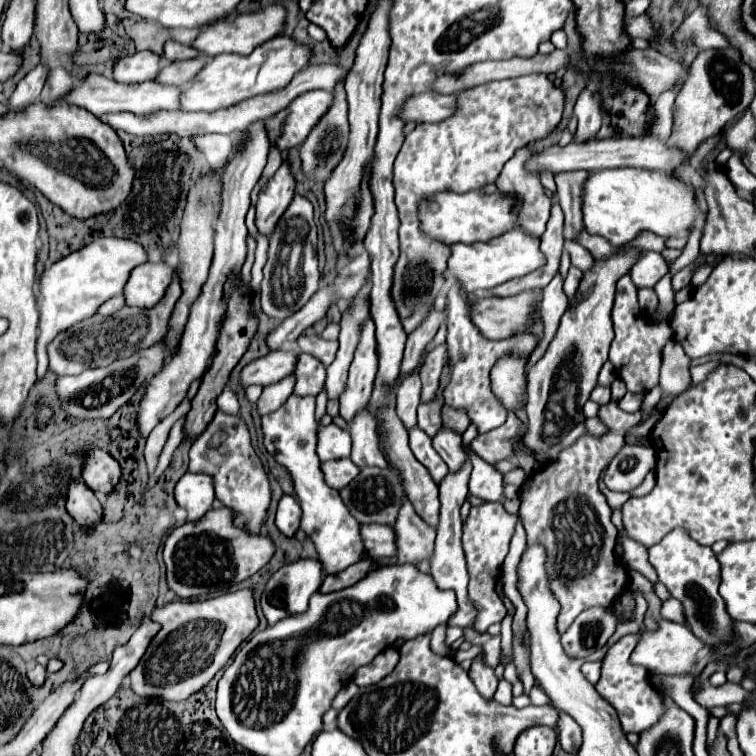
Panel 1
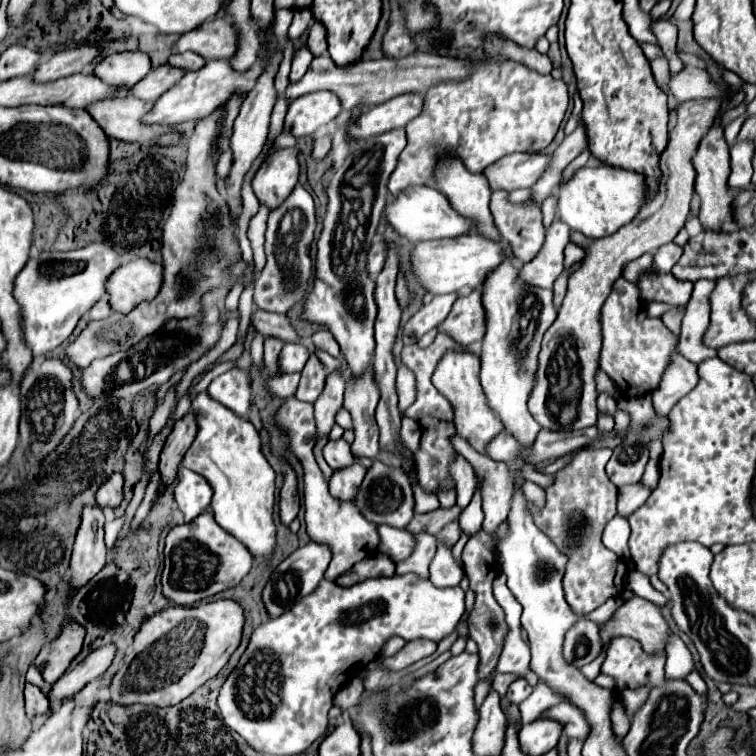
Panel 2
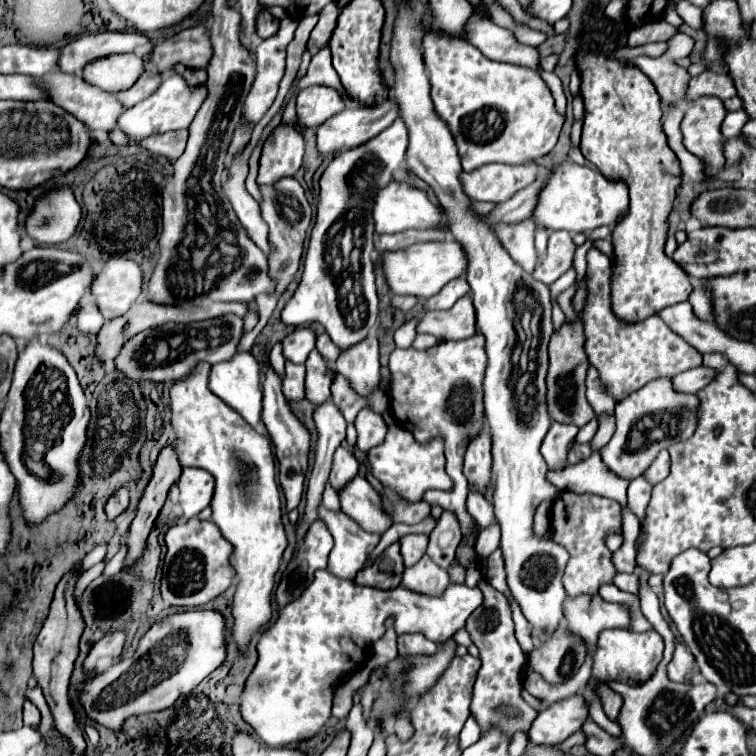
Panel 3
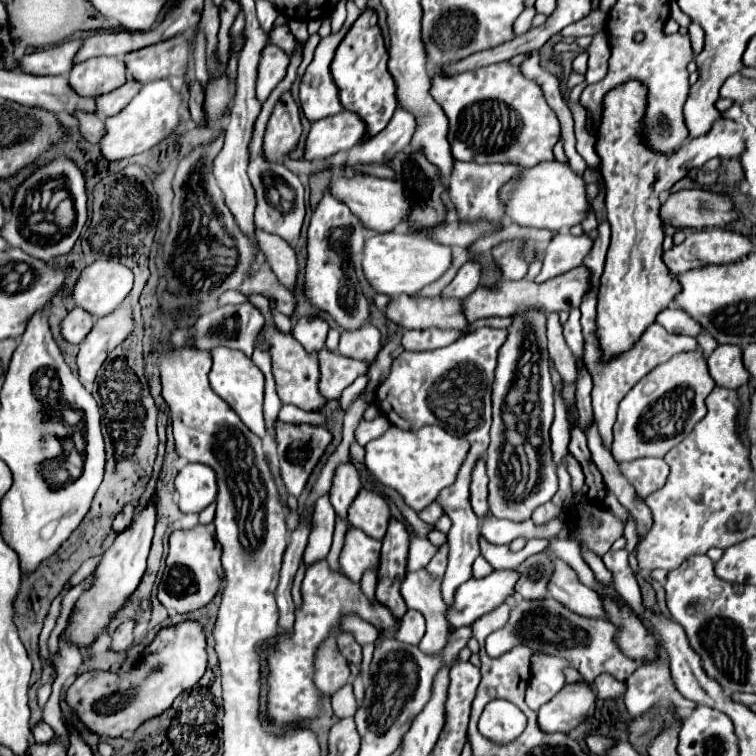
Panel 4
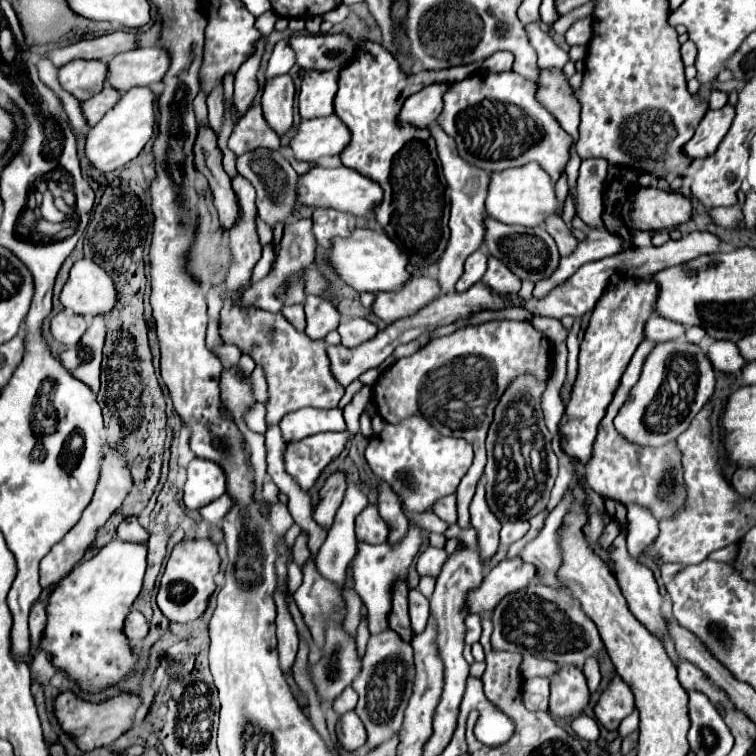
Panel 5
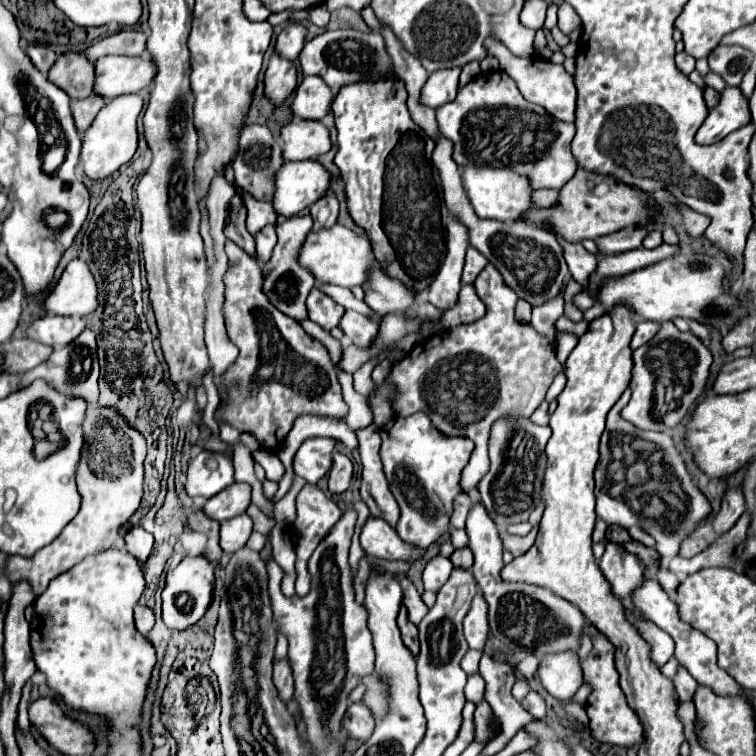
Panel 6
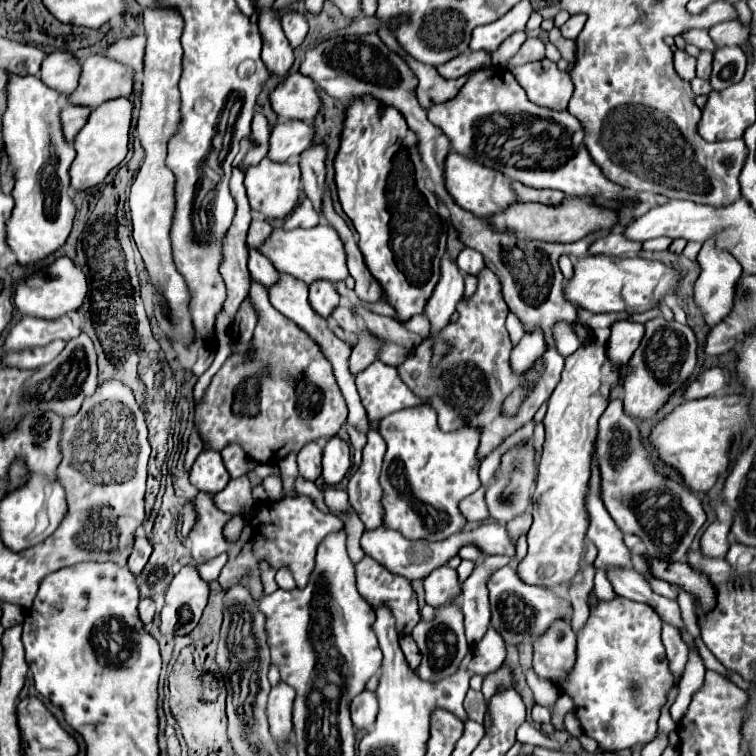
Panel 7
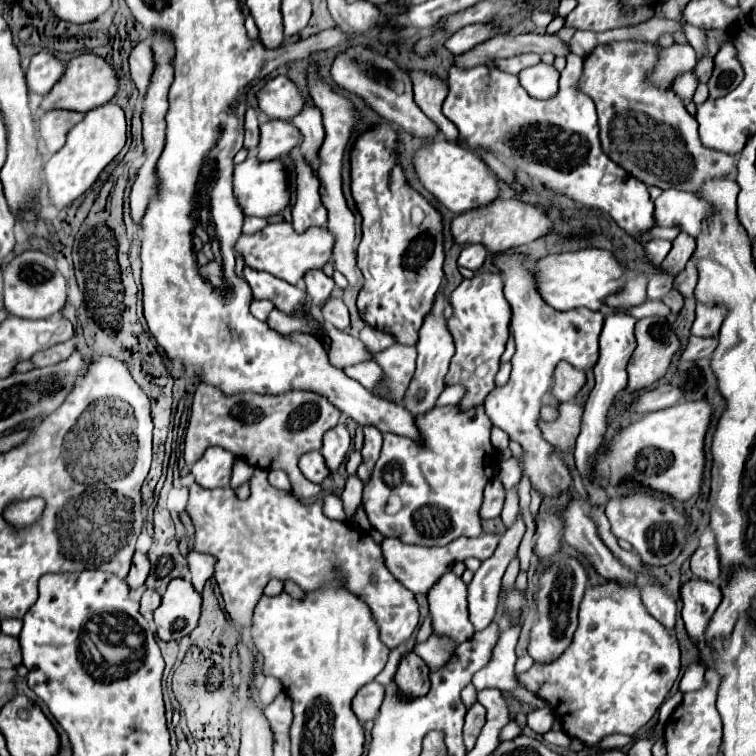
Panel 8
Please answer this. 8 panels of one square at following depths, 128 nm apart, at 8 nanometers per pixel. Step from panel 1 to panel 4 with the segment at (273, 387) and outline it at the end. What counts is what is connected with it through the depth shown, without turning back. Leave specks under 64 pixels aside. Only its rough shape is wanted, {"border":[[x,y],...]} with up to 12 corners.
{"border":[[260,330],[282,404],[320,410],[316,352],[292,334]]}

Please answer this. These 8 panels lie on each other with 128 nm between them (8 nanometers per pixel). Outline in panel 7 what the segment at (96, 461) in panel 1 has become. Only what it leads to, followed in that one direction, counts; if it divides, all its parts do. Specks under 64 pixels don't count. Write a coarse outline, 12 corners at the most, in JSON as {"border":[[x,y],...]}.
{"border":[[136,538],[128,568],[138,576],[152,552],[152,544]]}

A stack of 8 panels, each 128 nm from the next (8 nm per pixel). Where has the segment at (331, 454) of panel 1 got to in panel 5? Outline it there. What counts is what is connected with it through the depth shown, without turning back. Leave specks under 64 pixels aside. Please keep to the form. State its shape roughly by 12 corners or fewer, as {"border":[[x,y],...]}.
{"border":[[348,486],[328,538],[316,556],[318,572],[344,588],[356,554],[354,520],[368,506]]}

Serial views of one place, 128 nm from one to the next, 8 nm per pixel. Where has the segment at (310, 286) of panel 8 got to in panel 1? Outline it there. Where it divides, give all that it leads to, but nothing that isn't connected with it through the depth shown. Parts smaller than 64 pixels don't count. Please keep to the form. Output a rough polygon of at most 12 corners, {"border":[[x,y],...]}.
{"border":[[268,352],[250,362],[240,380],[272,384],[290,376],[298,354]]}

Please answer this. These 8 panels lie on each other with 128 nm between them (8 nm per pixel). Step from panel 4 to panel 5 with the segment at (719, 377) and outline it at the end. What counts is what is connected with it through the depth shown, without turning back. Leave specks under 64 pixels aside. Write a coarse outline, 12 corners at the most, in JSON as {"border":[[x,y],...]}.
{"border":[[714,340],[708,358],[716,370],[736,374],[746,364],[736,344]]}

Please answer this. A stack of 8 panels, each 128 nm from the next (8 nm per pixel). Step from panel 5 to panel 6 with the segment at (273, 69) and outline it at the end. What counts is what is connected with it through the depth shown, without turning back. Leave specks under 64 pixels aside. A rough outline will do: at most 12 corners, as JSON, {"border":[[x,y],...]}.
{"border":[[288,22],[278,34],[276,52],[296,60],[304,48],[306,28]]}

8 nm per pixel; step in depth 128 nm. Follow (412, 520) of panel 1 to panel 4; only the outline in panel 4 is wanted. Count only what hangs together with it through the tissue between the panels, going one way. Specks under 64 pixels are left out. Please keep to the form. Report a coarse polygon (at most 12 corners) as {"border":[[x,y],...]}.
{"border":[[408,572],[402,596],[426,618],[418,648],[440,654],[448,640],[440,580]]}

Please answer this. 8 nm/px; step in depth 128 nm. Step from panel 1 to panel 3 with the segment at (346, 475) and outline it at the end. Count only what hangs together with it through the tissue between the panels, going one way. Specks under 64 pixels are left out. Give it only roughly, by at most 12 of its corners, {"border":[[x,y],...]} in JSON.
{"border":[[356,476],[340,492],[342,512],[366,532],[384,534],[392,518],[378,492]]}

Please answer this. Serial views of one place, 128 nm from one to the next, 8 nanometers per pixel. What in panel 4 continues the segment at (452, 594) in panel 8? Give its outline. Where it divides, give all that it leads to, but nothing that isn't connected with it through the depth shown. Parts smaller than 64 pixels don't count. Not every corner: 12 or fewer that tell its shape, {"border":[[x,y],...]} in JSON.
{"border":[[410,538],[408,570],[422,570],[438,548]]}

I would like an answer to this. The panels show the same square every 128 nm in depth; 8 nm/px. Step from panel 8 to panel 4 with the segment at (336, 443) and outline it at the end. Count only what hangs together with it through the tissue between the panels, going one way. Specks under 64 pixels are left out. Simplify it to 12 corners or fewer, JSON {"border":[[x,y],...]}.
{"border":[[330,496],[314,504],[304,562],[328,556],[336,514]]}

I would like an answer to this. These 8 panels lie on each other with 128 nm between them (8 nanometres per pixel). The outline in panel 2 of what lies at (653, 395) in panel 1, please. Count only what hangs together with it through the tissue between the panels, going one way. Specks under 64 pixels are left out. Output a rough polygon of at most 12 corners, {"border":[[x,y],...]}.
{"border":[[650,394],[618,400],[630,416],[624,440],[612,450],[612,484],[636,484],[648,444],[668,432]]}

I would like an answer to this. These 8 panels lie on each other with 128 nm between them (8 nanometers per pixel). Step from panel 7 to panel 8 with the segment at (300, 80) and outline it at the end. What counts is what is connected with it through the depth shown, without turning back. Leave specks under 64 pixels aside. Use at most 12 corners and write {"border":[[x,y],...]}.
{"border":[[286,76],[256,92],[268,118],[292,120],[304,104],[300,88]]}

